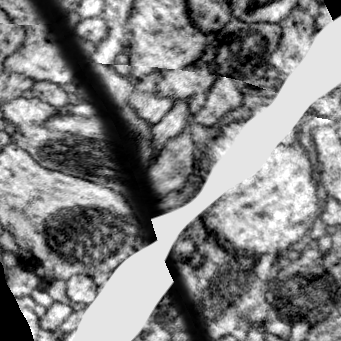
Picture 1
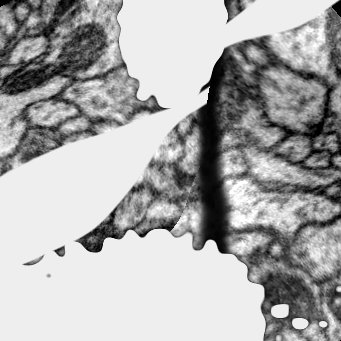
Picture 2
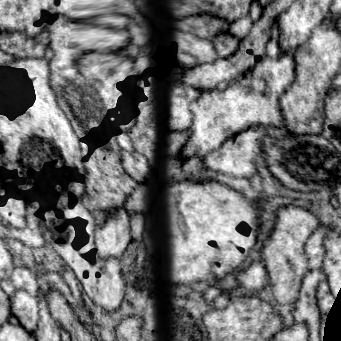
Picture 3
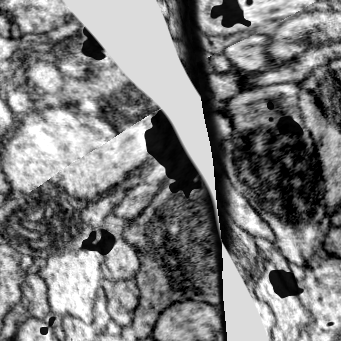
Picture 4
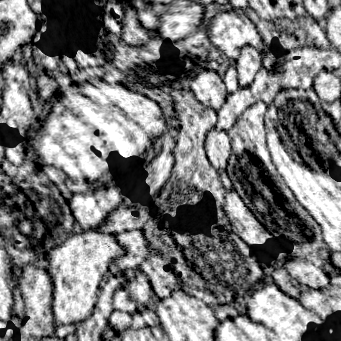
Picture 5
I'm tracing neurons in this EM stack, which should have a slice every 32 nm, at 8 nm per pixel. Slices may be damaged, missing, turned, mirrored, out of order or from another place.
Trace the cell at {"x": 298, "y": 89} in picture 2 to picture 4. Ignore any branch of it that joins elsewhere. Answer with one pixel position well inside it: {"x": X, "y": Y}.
{"x": 185, "y": 325}

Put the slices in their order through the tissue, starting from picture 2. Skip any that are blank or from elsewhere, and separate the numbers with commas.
2, 3, 1, 5, 4

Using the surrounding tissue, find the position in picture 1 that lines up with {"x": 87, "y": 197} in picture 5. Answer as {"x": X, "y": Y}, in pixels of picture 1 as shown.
{"x": 227, "y": 106}

